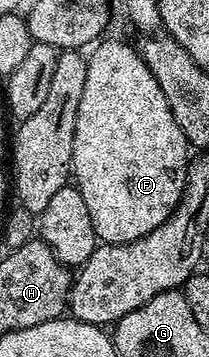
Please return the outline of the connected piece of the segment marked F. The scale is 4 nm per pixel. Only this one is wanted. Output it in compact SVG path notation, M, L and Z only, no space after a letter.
M100 41L87 58L71 173L89 208L96 239L116 246L141 240L169 220L185 188L189 147L142 53L127 42L107 41Z

